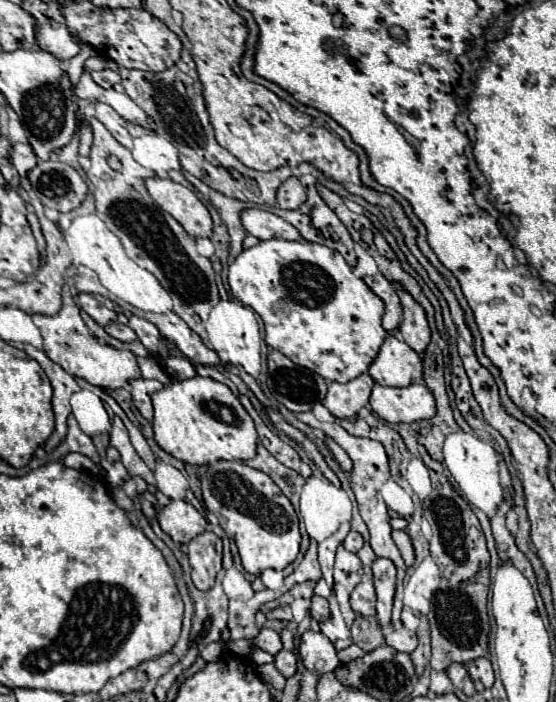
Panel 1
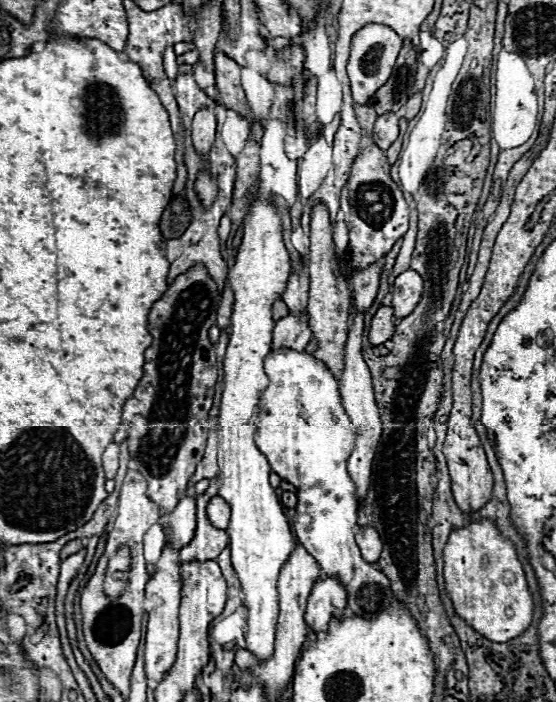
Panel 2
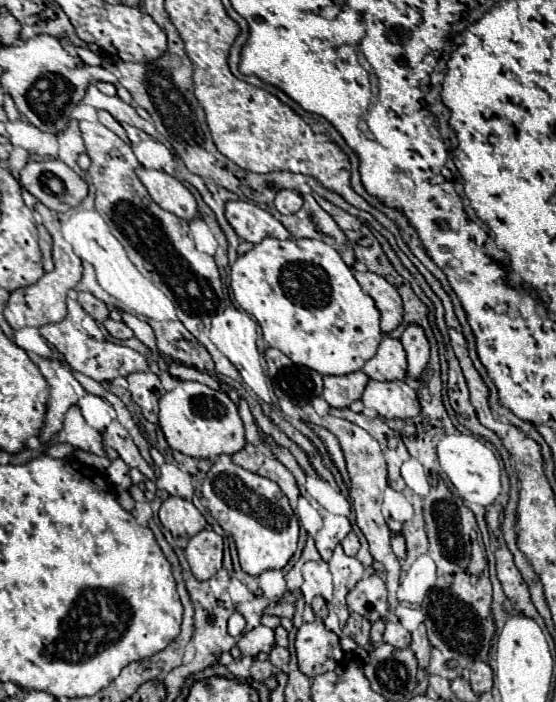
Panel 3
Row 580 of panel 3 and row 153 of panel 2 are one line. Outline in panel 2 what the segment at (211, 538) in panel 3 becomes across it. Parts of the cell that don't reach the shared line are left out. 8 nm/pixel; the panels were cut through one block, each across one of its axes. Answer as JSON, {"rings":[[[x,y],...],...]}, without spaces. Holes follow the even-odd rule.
{"rings":[[[200,110],[194,116],[192,122],[192,142],[194,148],[202,154],[206,154],[212,144],[214,144],[214,134],[216,134],[216,118],[212,110]]]}

